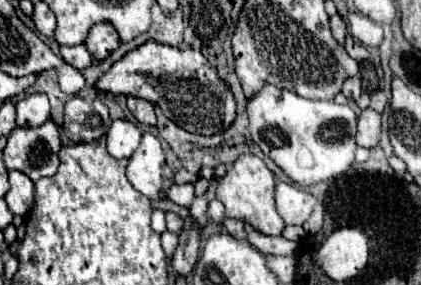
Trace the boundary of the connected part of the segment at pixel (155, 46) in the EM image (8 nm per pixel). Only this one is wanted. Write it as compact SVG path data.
M148 41L142 47L116 61L96 83L98 91L114 95L134 95L156 103L168 119L190 133L216 135L226 131L236 119L236 101L232 91L218 79L208 59L194 49L180 51L170 45Z

